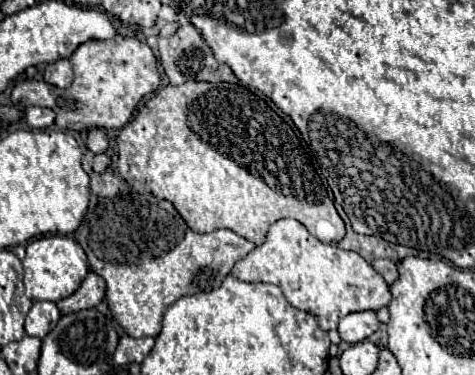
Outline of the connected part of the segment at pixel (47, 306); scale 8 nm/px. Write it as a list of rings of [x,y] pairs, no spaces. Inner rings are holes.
[[[33,302],[25,320],[25,332],[29,336],[45,338],[47,332],[55,328],[59,318],[61,318],[61,312],[55,302]]]

